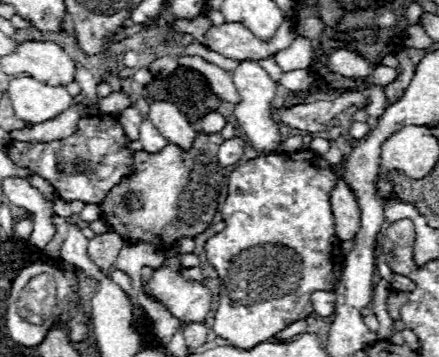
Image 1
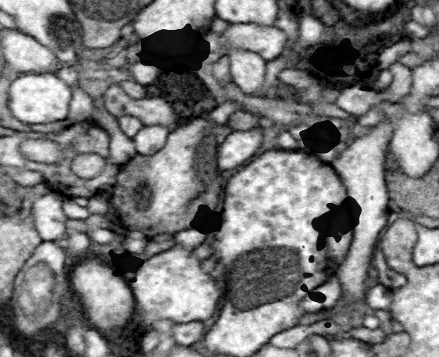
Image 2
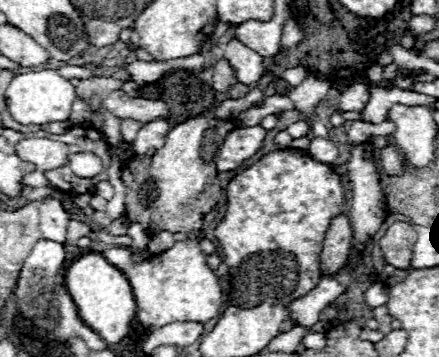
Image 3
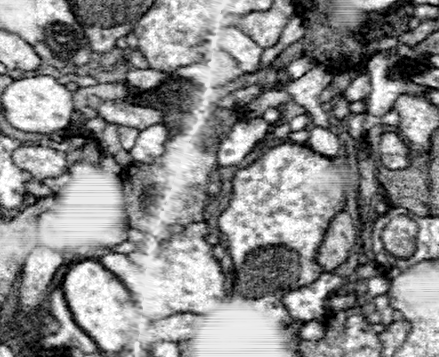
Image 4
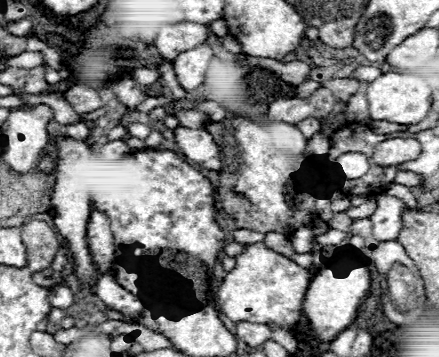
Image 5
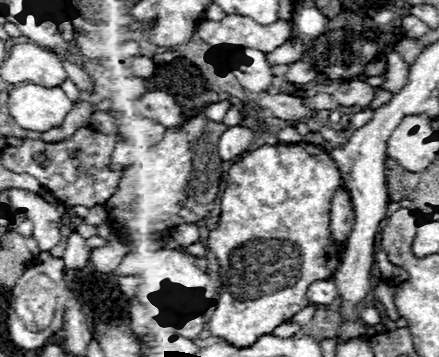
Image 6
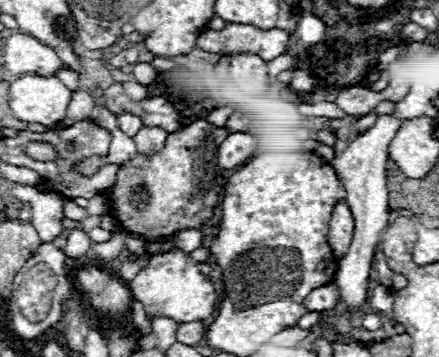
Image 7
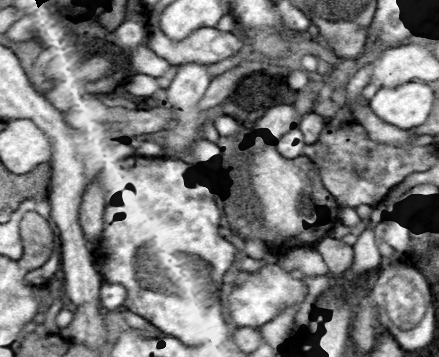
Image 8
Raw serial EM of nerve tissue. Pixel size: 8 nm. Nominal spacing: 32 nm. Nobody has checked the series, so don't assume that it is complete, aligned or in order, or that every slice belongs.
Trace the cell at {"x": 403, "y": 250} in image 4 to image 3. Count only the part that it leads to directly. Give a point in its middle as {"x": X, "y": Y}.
{"x": 396, "y": 244}

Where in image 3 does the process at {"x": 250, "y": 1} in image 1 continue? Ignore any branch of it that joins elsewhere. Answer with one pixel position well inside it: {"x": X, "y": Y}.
{"x": 240, "y": 0}

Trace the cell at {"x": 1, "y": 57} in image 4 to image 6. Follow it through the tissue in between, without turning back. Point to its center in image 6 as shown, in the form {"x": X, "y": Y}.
{"x": 23, "y": 63}

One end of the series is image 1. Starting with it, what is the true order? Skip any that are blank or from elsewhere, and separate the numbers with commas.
1, 8, 6, 7, 2, 5, 3, 4

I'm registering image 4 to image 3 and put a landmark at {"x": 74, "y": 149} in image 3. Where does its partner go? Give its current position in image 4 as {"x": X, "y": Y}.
{"x": 72, "y": 156}

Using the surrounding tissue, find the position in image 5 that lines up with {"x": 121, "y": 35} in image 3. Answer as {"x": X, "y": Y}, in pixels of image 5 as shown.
{"x": 317, "y": 35}

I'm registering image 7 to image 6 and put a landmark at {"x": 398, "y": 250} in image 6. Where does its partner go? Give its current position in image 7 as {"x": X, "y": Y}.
{"x": 398, "y": 257}

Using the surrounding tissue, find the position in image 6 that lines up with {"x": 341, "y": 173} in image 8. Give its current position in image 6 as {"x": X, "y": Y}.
{"x": 101, "y": 175}

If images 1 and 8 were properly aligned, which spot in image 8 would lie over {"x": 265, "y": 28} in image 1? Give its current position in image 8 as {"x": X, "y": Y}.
{"x": 176, "y": 33}

